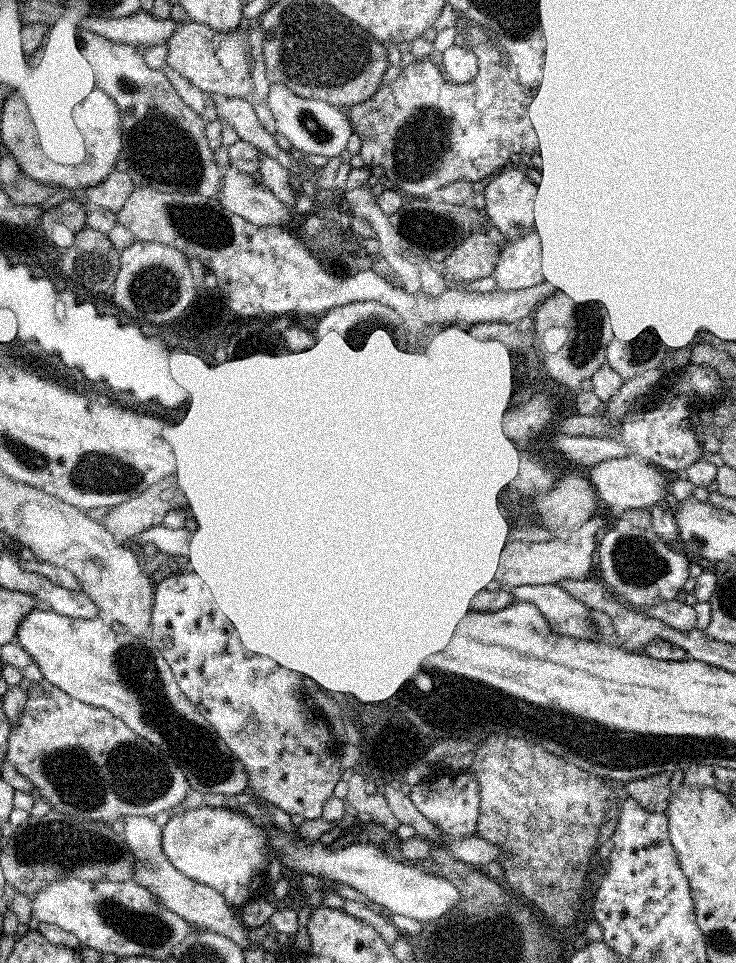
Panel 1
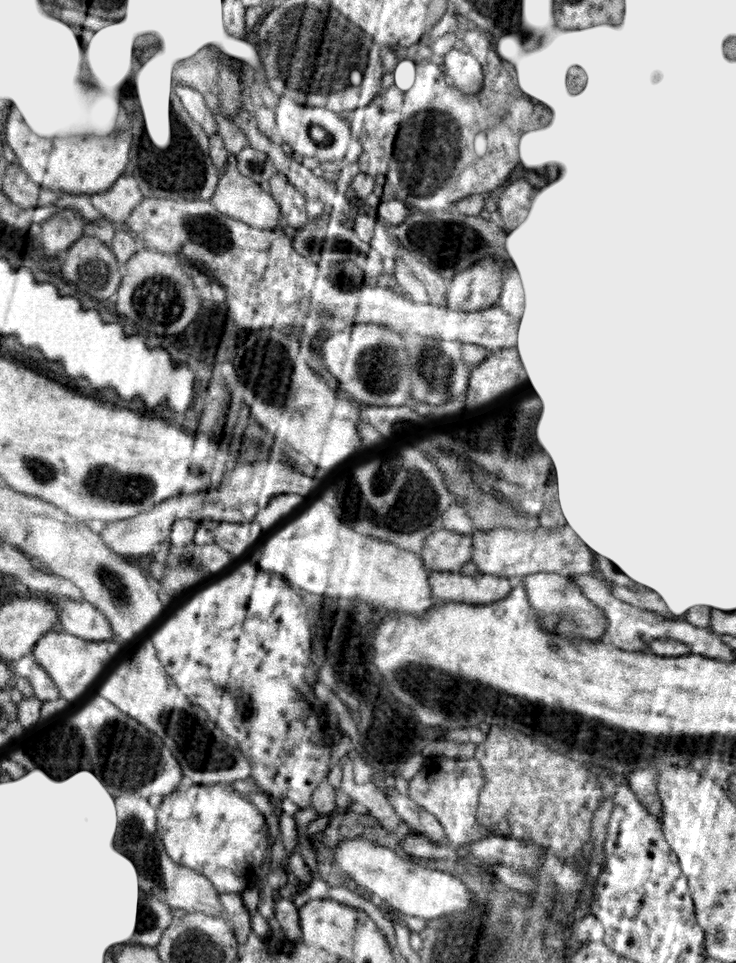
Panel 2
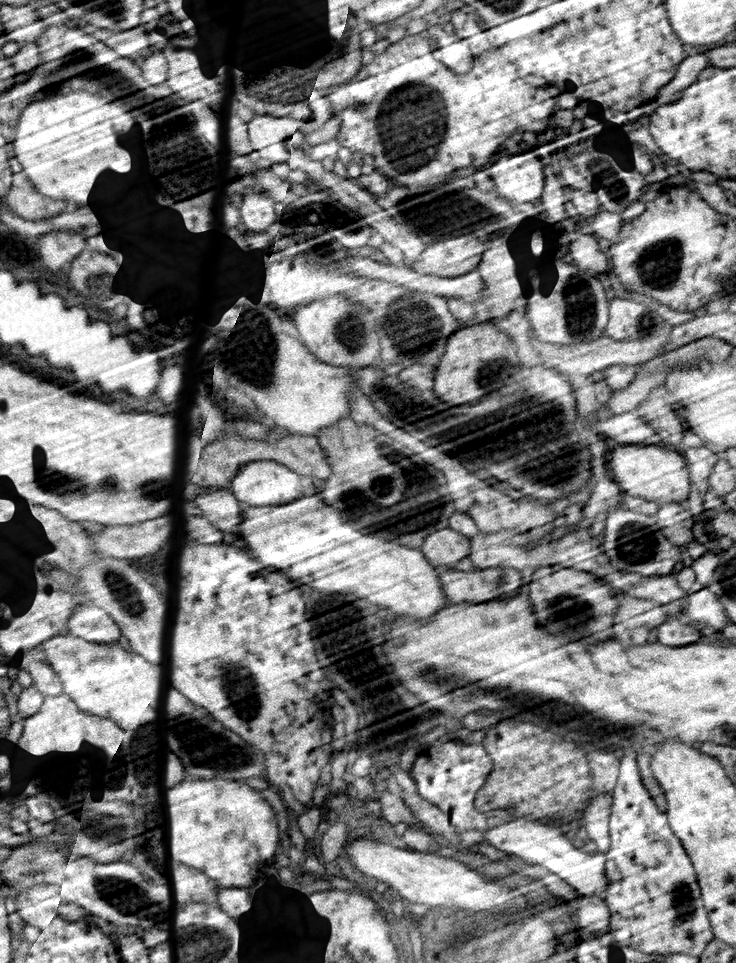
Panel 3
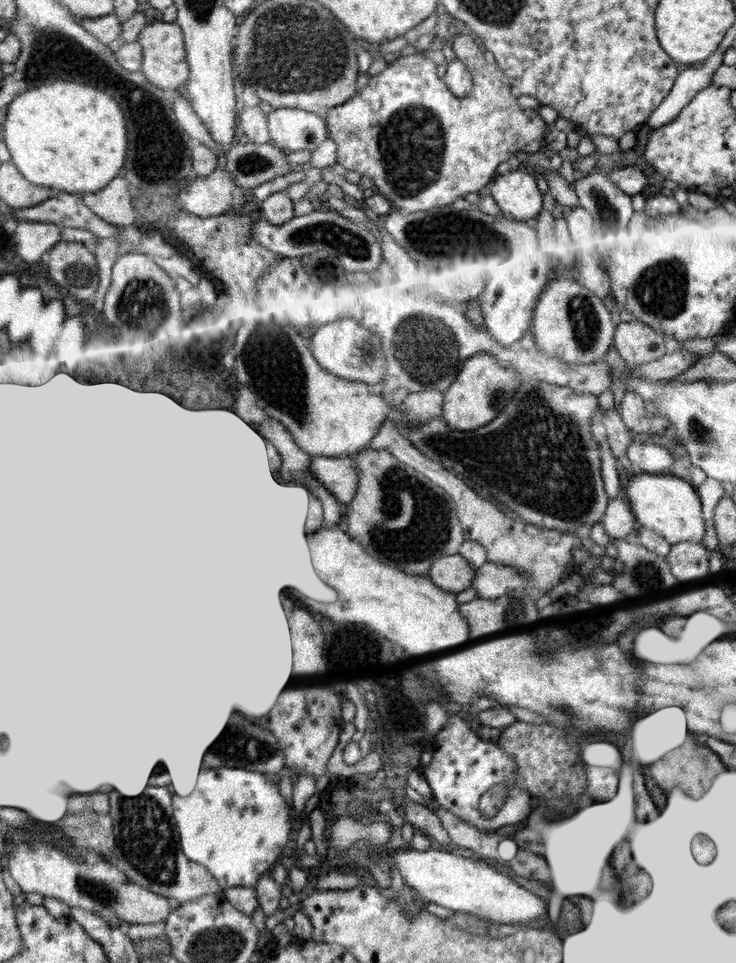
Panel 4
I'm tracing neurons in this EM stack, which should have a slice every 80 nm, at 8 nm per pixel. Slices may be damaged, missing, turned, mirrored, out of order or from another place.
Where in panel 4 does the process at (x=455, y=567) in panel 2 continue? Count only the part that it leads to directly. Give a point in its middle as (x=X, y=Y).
(x=455, y=574)

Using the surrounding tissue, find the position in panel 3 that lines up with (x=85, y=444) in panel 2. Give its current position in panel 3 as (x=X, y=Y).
(x=95, y=451)

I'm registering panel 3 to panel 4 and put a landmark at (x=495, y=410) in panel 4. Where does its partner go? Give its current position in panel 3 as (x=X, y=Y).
(x=484, y=388)

